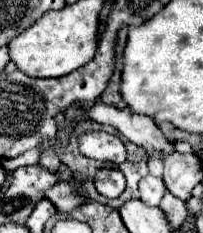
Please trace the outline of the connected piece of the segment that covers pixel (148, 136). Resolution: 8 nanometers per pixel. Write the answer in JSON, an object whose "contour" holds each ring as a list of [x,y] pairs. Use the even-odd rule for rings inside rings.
{"contour":[[[94,103],[88,109],[88,115],[96,123],[112,125],[130,143],[144,147],[148,153],[150,175],[162,179],[162,155],[174,153],[174,143],[162,135],[154,119],[148,119],[146,115],[134,115],[128,109],[116,109],[106,103]]]}

